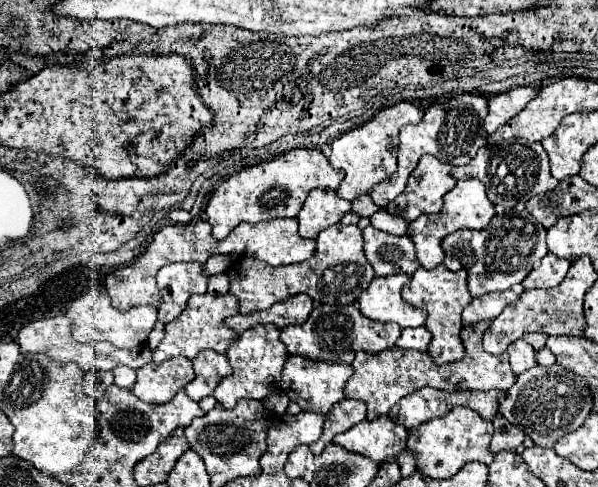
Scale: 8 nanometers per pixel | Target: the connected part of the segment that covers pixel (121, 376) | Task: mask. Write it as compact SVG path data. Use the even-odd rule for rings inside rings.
M119 365L113 369L114 384L123 387L131 388L136 381L136 373L128 366Z

